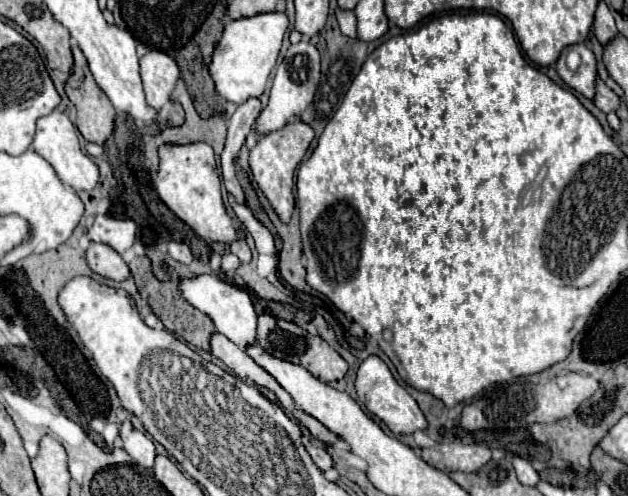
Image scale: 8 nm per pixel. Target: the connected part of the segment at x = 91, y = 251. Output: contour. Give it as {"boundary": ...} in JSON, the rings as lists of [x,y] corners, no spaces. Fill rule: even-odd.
{"boundary":[[[90,243],[88,251],[86,251],[86,259],[88,259],[88,267],[94,273],[98,273],[102,277],[108,277],[112,281],[124,281],[130,275],[128,265],[110,245]]]}

